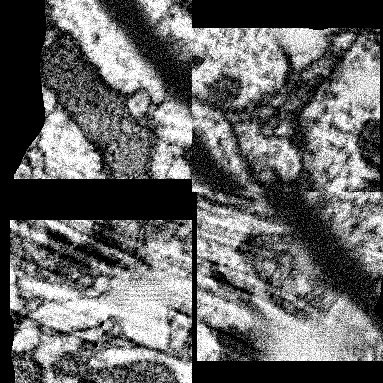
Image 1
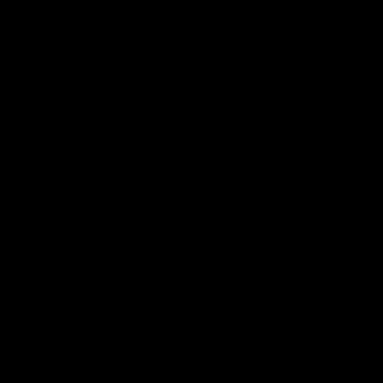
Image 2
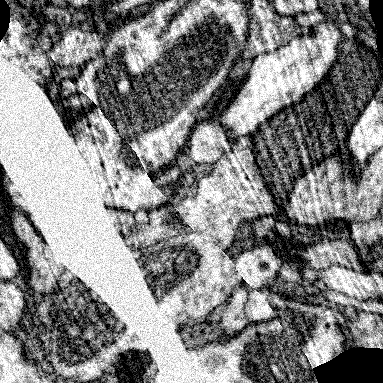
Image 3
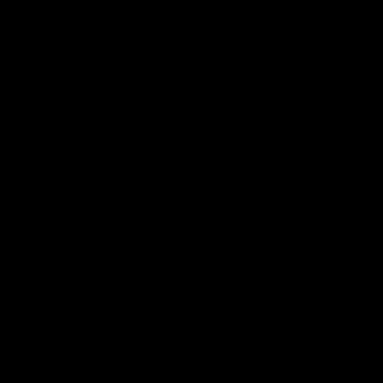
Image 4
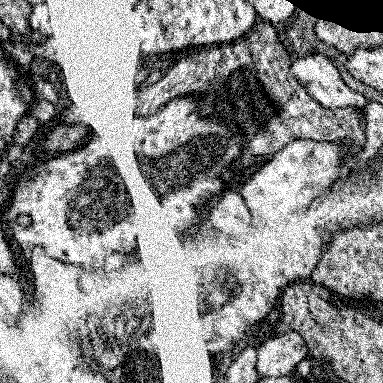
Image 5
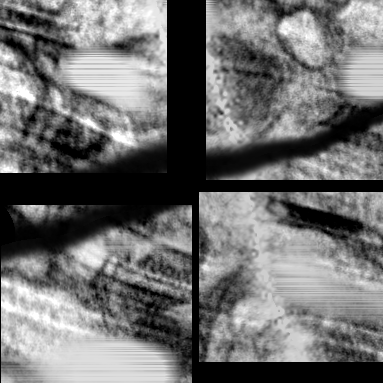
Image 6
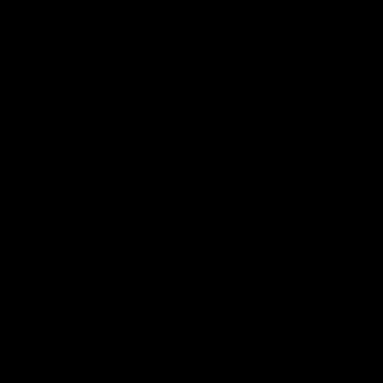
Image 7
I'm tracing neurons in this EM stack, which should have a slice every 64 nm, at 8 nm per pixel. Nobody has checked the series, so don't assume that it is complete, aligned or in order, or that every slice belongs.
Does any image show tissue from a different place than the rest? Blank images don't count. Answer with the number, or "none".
none

